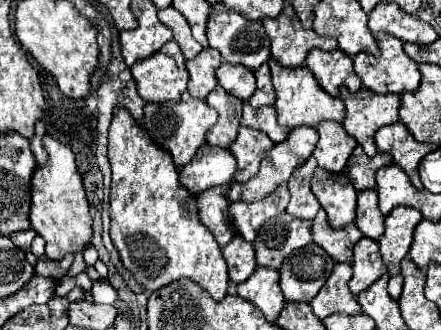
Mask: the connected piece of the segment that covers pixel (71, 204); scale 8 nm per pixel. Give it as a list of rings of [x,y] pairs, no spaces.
[[[49,135],[43,139],[43,147],[49,153],[49,161],[43,167],[37,167],[33,175],[33,191],[31,191],[31,227],[47,241],[45,255],[53,261],[61,261],[65,255],[83,253],[93,237],[93,219],[89,213],[89,201],[85,195],[83,179],[77,173],[73,151],[51,139]]]

